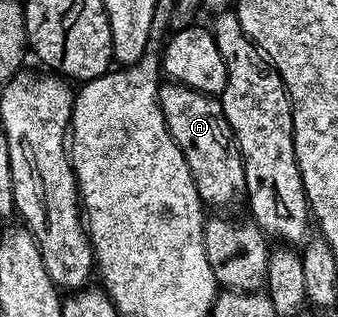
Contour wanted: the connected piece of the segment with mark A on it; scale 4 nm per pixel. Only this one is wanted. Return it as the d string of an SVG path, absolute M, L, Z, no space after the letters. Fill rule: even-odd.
M166 82L158 89L158 105L164 114L168 134L172 134L188 162L188 170L192 170L203 205L211 209L226 208L238 199L241 201L246 191L242 152L234 140L234 131L224 114L221 99L183 84Z

